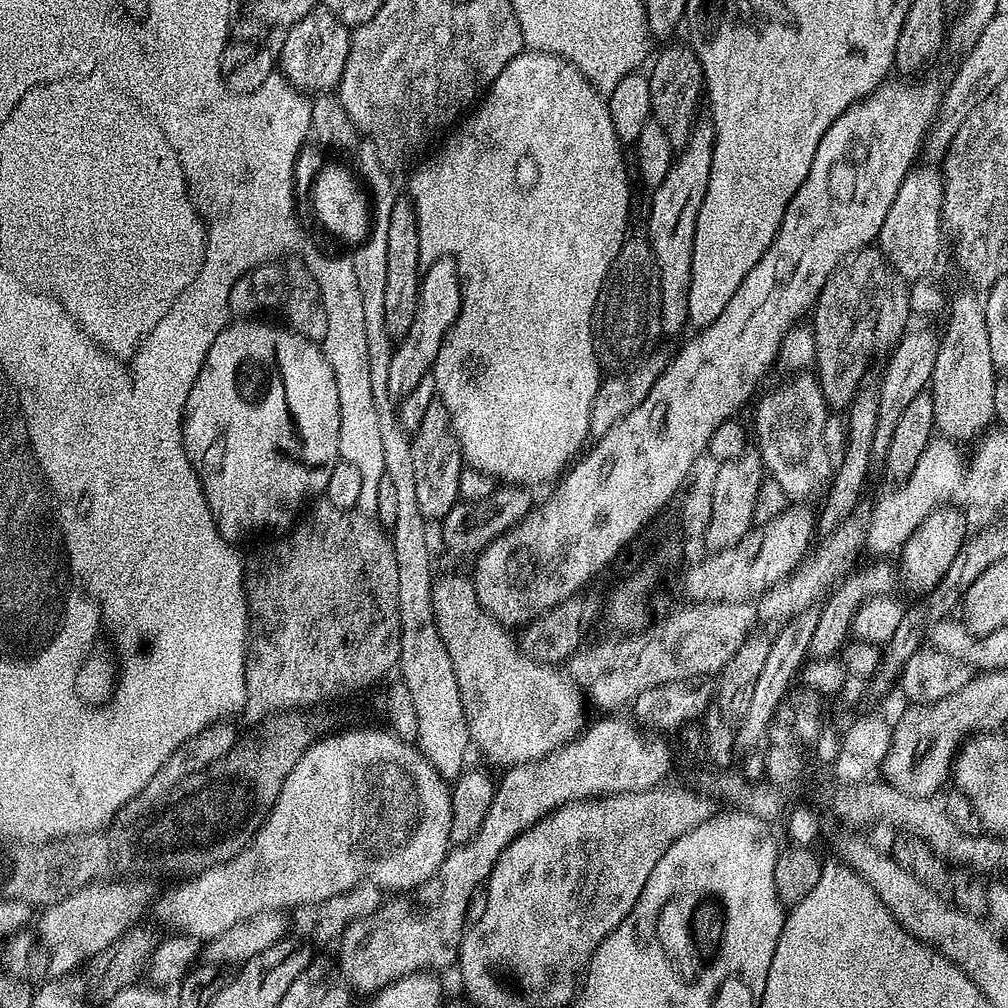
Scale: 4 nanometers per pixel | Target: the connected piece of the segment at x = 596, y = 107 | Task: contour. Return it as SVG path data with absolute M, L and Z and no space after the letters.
M531 50L519 52L510 62L506 62L502 74L498 74L498 78L489 84L482 99L463 117L456 130L413 174L408 184L412 191L410 199L416 211L421 253L433 252L432 256L436 258L452 257L460 275L460 313L449 326L447 336L438 350L434 365L436 391L446 410L450 410L460 452L467 467L482 470L482 474L492 476L504 484L544 484L547 480L555 481L581 455L590 440L590 410L594 406L594 394L598 394L602 379L602 369L600 361L596 359L592 337L592 313L596 311L596 299L600 296L602 282L630 232L628 172L624 169L624 156L620 153L622 143L616 137L608 101L596 91L596 87L569 60Z

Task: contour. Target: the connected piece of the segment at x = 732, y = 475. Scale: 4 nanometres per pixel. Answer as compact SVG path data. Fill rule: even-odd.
M745 450L733 460L725 460L719 465L716 477L710 483L714 510L710 517L710 526L706 526L706 534L702 544L708 547L709 553L721 552L738 542L753 528L752 518L754 498L758 496L760 483L766 478L764 465L755 451Z

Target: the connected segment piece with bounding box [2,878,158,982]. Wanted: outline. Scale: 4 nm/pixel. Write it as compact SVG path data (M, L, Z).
M117 878L99 884L91 884L74 894L70 898L62 898L62 902L54 902L39 913L40 929L37 932L22 931L14 936L7 937L4 948L3 971L10 976L16 976L19 980L32 982L44 982L49 978L64 978L76 967L87 965L88 961L93 960L106 946L110 946L115 940L120 939L129 928L137 923L136 920L144 911L149 911L154 897L157 895L158 888L155 888L153 881L148 878Z

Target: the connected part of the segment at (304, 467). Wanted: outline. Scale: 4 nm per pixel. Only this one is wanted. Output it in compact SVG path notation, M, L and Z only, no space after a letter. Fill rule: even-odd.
M237 319L235 322L230 322L218 334L218 338L214 338L214 342L210 346L210 354L206 354L206 362L202 362L202 370L198 370L198 378L194 378L194 386L190 390L190 398L186 398L186 406L184 407L184 425L182 426L182 434L184 435L184 445L186 446L186 454L192 463L192 469L198 474L200 485L204 491L206 502L210 506L210 514L216 523L216 529L222 534L222 538L229 542L237 542L236 540L244 540L247 536L256 536L259 532L272 532L268 534L284 534L289 531L297 523L298 515L296 516L296 508L303 509L306 500L311 501L313 498L319 497L324 491L326 482L330 482L330 473L334 471L336 461L340 459L340 447L338 446L338 432L336 425L338 417L336 410L338 408L338 386L334 386L334 370L330 370L330 362L326 362L324 357L323 347L319 343L313 342L300 336L297 332L290 332L286 328L279 327L267 322L258 320Z

